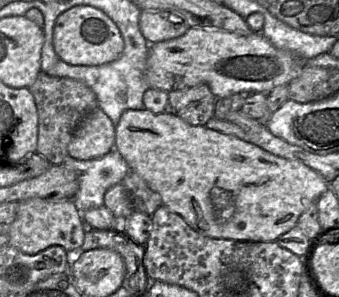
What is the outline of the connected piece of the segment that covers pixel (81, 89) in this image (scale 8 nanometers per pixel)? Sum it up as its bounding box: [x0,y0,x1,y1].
[29,72,99,165]

